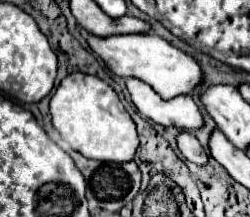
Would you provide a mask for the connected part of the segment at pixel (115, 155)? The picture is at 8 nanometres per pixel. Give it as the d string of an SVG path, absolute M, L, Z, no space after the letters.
M82 72L66 76L50 100L50 114L54 128L72 146L72 150L80 152L82 156L100 162L134 160L138 148L136 124L118 100L118 94L98 76Z

